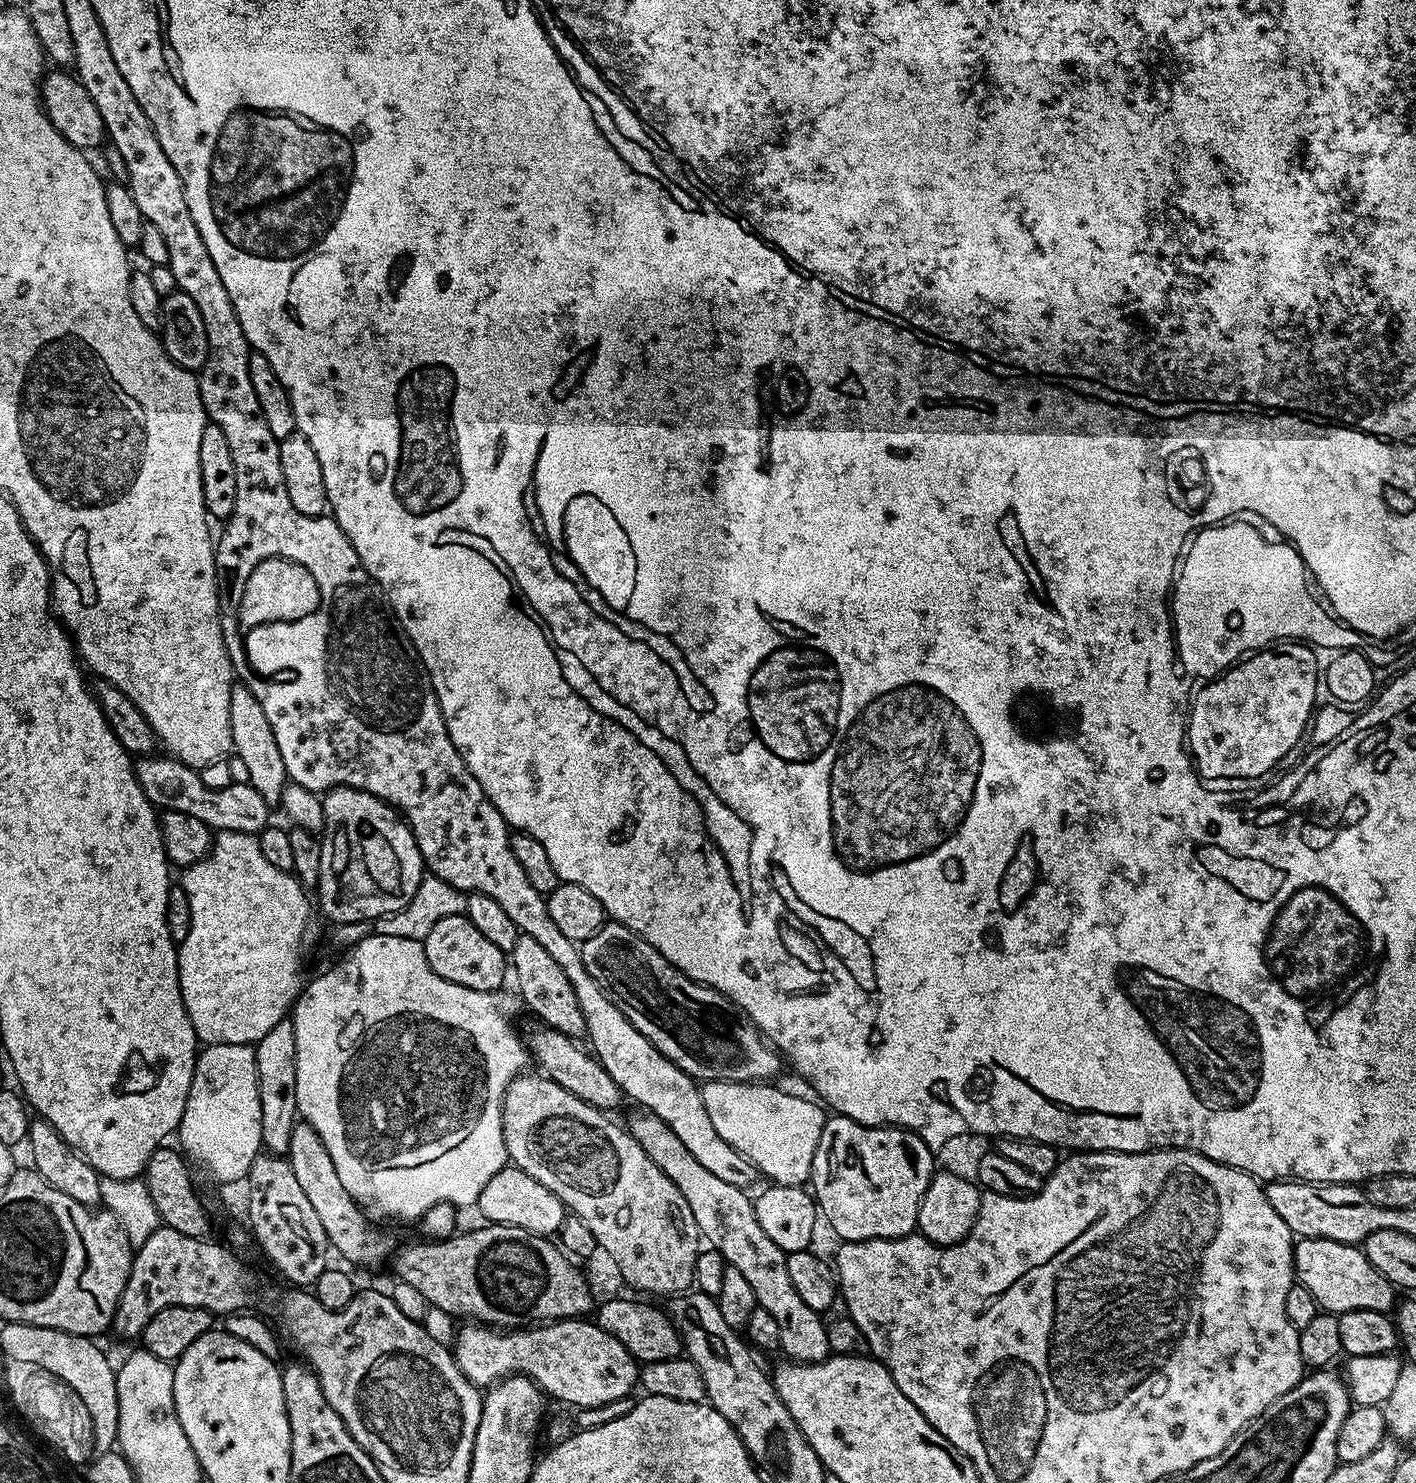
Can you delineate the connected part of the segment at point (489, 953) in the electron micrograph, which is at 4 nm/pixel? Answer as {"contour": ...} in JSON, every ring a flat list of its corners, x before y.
{"contour":[[467,915,451,916,442,918,442,922,434,922,434,930,426,934,422,943,426,962,430,962,434,974,446,978,446,982,479,992,496,994,501,991,499,988,504,984,504,968,506,972,506,954,479,931]]}

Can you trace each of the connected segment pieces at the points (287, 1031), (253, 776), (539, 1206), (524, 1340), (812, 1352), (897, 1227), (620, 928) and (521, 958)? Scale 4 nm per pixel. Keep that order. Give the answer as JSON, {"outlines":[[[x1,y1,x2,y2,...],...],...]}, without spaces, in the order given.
{"outlines":[[[285,1018,254,1045,256,1054,256,1085,259,1094,260,1121,262,1122,261,1147,271,1156,287,1155,293,1126,298,1122,297,1074,298,1042,294,1038,291,1019]],[[233,683,230,690,230,734,232,735,232,747,234,754,242,758,250,773,248,783,270,806,276,806,280,795,285,795,289,787,286,762,282,762,282,753,278,751,278,742,274,738,274,730,270,730,270,721,266,718,266,710,262,710,262,702,254,698,254,694,245,684]],[[506,1166,482,1186,482,1192,478,1201,478,1209,489,1224,505,1224,506,1226,518,1226,522,1230,530,1230,530,1234,555,1237,559,1233,566,1215,564,1204,542,1182,530,1178,520,1168]],[[588,1318,554,1320,539,1326,525,1326,515,1330,497,1330,479,1322,468,1322,456,1336,456,1364,464,1377,481,1390,497,1384,506,1376,529,1376,545,1397,552,1399,553,1396,564,1404,573,1404,573,1409,576,1410,606,1406,606,1402,632,1396,632,1387,637,1387,640,1378,638,1361,630,1354,630,1350,626,1350,626,1346,622,1346,622,1342,618,1342,618,1338,606,1334,606,1330,602,1330,599,1323,592,1321,591,1324,590,1321]],[[635,1110,628,1116,626,1130,646,1150,648,1157,656,1163,678,1186,682,1198,690,1206,690,1214,694,1214,694,1222,698,1226,701,1237,708,1240,713,1249,724,1257,725,1265,737,1268,746,1282,750,1282,750,1290,754,1290,754,1298,759,1307,770,1310,774,1322,778,1322,779,1351,789,1360,801,1364,819,1364,828,1359,830,1351,827,1344,826,1324,821,1313,810,1310,802,1298,798,1298,798,1290,794,1290,794,1282,790,1282,790,1273,786,1270,787,1255,770,1238,762,1226,758,1226,758,1218,754,1214,754,1203,748,1200,748,1192,738,1186,730,1186,730,1182,722,1182,715,1174,710,1174,686,1146,682,1146,678,1134,662,1122,652,1112]],[[835,1114,829,1115,824,1122,822,1138,818,1138,818,1150,814,1154,812,1163,812,1175,810,1177,810,1188,814,1193,814,1199,818,1205,819,1211,828,1219,828,1224,841,1237,841,1241,849,1240,898,1240,901,1236,911,1236,917,1231,916,1219,922,1198,930,1186,934,1173,937,1171,938,1164,934,1159,933,1149,929,1148,928,1143,917,1133,906,1128,867,1128,858,1122,854,1122,845,1116]],[[604,923,590,938,580,945,582,966,594,982,622,1010,622,1014,645,1038,670,1062,674,1062,687,1076,697,1082,710,1080,738,1080,741,1082,768,1082,780,1072,782,1057,752,1019,728,997,715,992,706,984,697,984,685,972,679,972,671,962,650,942,646,942,637,932,632,932,625,924]],[[520,934,514,948,510,953,510,968,516,971,516,988,524,999,524,1004,536,1015,535,1019,541,1024,558,1030,562,1034,573,1038,583,1037,586,1033,586,1022,582,1018,582,1010,578,1006,578,998,574,994,574,986,570,986,570,980,546,954,546,950,534,938]]]}

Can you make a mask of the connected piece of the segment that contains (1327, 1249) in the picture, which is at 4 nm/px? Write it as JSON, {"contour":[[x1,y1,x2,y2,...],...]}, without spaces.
{"contour":[[1300,1238,1294,1244,1294,1262,1295,1279,1306,1286,1310,1294,1314,1294,1317,1305,1323,1311,1339,1314,1350,1310,1374,1310,1388,1314,1397,1303,1394,1286,1386,1277,1378,1274,1378,1270,1374,1270,1366,1254,1357,1245,1323,1238]]}

